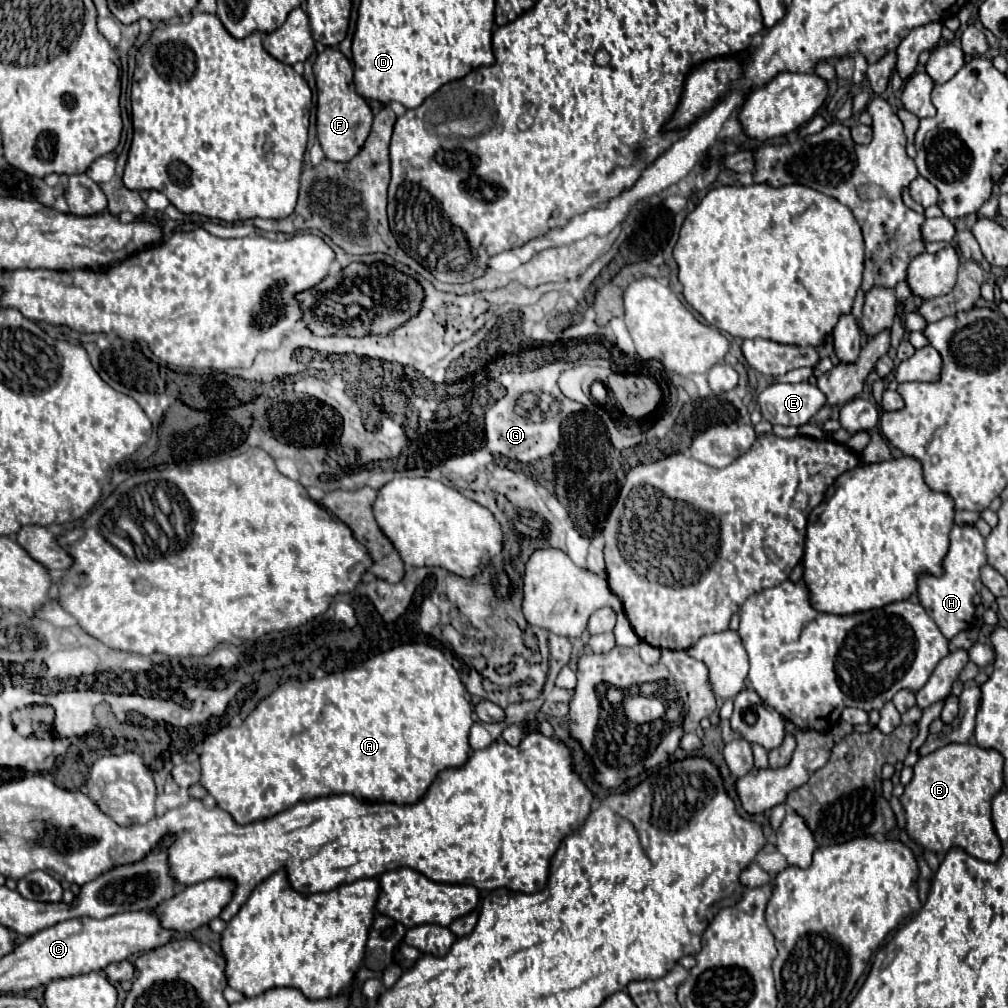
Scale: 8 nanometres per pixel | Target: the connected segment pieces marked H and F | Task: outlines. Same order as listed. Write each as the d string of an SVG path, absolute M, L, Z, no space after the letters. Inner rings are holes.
M955 525L951 529L951 547L943 559L943 575L935 577L929 573L921 573L917 579L917 597L925 611L933 617L941 633L951 639L959 631L965 631L975 621L975 605L973 595L979 593L979 569L987 563L985 557L985 539L973 525Z
M327 47L315 59L313 73L317 79L317 139L327 159L349 161L361 151L361 143L369 137L369 127L373 123L371 107L357 95L353 85L353 65L339 49Z

